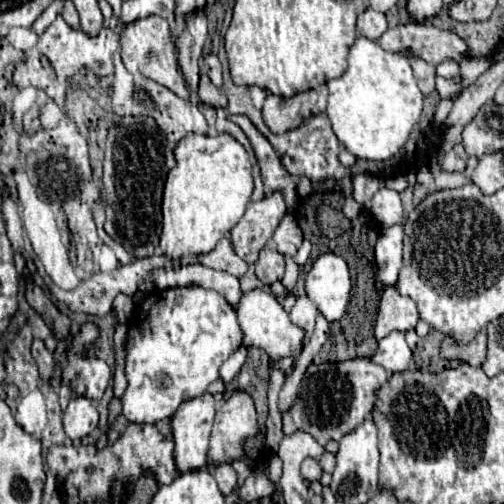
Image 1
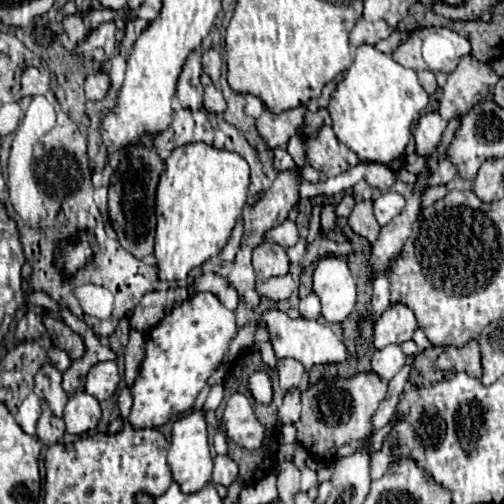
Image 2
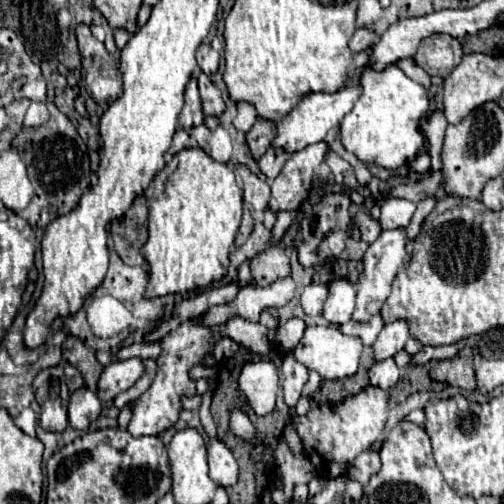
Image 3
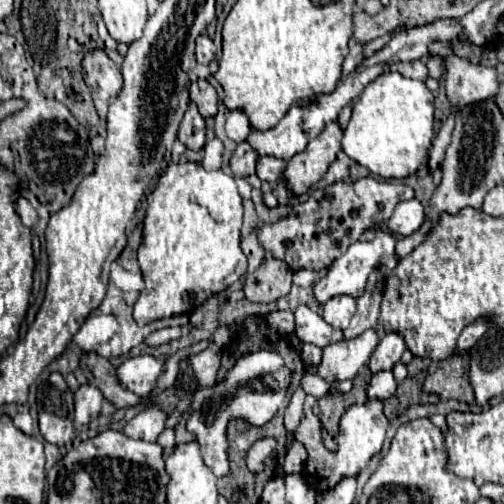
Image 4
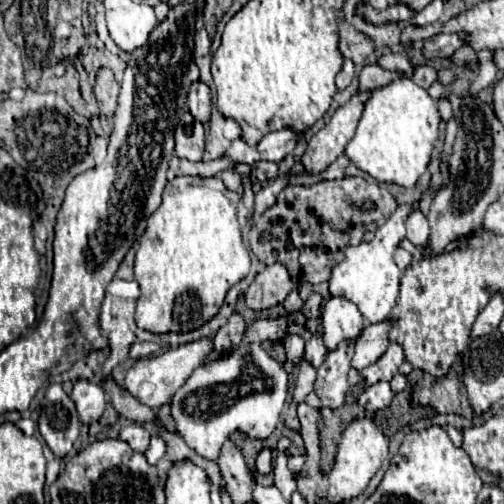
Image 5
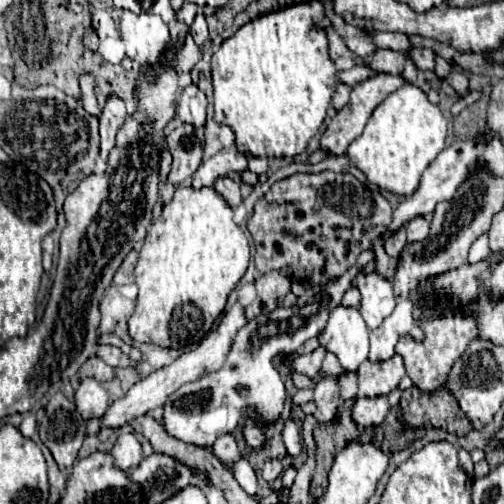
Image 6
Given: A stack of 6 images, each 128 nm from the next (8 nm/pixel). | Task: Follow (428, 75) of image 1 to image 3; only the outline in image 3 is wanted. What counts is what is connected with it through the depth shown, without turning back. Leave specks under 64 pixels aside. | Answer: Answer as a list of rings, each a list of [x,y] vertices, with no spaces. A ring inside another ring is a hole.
[[[408,58],[408,60],[400,60],[398,64],[396,64],[408,78],[412,78],[412,80],[416,80],[418,84],[422,84],[422,86],[430,86],[430,76],[424,72],[424,68],[420,68],[412,58]]]

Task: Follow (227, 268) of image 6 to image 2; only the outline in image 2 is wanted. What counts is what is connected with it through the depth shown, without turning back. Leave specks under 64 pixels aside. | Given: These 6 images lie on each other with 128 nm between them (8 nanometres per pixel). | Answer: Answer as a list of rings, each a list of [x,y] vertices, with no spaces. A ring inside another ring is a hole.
[[[204,142],[186,144],[172,152],[156,188],[158,226],[154,256],[160,280],[186,280],[194,268],[222,252],[242,216],[248,184],[248,164],[234,152],[218,150]]]

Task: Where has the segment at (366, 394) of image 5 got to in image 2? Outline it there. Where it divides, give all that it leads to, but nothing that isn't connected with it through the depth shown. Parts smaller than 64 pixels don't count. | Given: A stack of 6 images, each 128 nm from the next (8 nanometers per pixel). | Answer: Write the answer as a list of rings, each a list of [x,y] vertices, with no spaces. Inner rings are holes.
[[[392,344],[384,350],[376,350],[372,356],[372,372],[376,372],[384,382],[390,382],[392,376],[404,366],[406,356],[402,354],[402,348]]]

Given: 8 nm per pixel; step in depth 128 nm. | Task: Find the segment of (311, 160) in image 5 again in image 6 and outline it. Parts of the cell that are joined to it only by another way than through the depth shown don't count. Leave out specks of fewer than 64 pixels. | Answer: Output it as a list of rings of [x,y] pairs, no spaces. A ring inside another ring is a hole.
[[[376,72],[376,74],[370,76],[368,80],[356,84],[356,86],[352,88],[352,92],[350,92],[350,102],[332,118],[332,122],[328,124],[326,132],[322,134],[322,140],[320,140],[320,142],[322,142],[322,148],[328,150],[330,154],[332,154],[332,152],[334,152],[334,154],[344,154],[346,148],[350,146],[350,142],[356,140],[356,138],[360,136],[360,132],[364,130],[364,124],[366,124],[368,118],[372,116],[374,108],[376,108],[388,94],[396,92],[396,88],[400,88],[400,86],[404,86],[404,84],[406,84],[406,80],[404,80],[402,76],[392,76],[392,74],[384,74],[384,72]]]

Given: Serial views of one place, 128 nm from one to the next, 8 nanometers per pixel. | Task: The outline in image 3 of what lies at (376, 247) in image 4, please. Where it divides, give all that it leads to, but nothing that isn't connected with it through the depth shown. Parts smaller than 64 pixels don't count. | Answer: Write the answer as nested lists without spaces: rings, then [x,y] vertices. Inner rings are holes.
[[[308,284],[302,292],[302,308],[308,316],[318,316],[322,314],[324,300],[328,298],[328,284]]]

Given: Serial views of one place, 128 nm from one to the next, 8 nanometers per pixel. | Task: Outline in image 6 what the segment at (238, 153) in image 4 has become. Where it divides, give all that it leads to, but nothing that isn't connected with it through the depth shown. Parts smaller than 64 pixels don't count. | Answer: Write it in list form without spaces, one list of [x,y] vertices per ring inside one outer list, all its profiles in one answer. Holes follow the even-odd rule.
[[[220,178],[220,180],[216,180],[214,190],[220,192],[220,196],[224,196],[224,200],[228,202],[230,208],[240,206],[240,202],[242,202],[242,196],[240,196],[240,184],[234,182],[232,178]]]

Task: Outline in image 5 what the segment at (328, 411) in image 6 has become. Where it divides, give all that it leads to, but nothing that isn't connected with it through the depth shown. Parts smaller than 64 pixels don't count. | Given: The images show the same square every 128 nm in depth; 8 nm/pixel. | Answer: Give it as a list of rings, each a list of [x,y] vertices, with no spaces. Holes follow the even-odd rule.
[[[342,344],[336,350],[328,352],[324,364],[318,368],[318,378],[314,384],[314,392],[322,400],[326,408],[340,408],[344,404],[344,396],[348,392],[348,370],[352,362],[352,346]]]

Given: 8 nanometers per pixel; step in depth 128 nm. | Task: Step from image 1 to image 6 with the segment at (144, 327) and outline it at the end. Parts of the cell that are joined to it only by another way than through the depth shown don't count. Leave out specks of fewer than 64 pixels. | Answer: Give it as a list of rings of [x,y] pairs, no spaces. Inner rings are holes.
[[[120,434],[112,452],[114,456],[114,464],[116,468],[120,468],[122,472],[128,472],[130,466],[136,466],[142,460],[142,450],[140,450],[140,442],[134,438],[134,434]]]

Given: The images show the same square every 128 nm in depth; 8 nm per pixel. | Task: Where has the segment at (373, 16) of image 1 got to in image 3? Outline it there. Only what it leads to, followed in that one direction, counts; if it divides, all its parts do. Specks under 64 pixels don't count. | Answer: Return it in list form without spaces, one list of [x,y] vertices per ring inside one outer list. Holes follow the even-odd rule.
[[[358,28],[356,32],[354,32],[354,36],[350,38],[350,50],[356,54],[356,52],[364,52],[364,50],[368,50],[370,46],[372,46],[372,42],[374,42],[374,34],[372,32],[368,32],[366,28]]]

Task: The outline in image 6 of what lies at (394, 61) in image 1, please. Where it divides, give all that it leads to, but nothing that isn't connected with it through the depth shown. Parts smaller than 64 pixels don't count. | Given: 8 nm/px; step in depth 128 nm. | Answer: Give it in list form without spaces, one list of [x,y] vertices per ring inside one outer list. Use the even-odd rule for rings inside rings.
[[[404,84],[392,92],[372,112],[362,136],[348,146],[348,158],[378,188],[396,196],[410,196],[418,188],[418,180],[428,164],[444,150],[448,122],[440,108],[414,84]]]

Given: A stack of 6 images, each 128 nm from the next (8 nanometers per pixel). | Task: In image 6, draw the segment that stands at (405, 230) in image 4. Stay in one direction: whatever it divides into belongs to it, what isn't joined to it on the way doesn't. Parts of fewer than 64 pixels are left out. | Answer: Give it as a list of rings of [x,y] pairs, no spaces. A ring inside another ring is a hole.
[[[418,216],[414,220],[410,220],[406,224],[406,236],[408,236],[408,242],[418,242],[418,240],[424,240],[428,236],[428,222]]]

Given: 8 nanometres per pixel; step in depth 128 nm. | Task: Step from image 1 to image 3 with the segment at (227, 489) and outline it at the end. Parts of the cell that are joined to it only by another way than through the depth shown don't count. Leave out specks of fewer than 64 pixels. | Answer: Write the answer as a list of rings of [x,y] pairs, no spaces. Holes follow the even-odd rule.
[[[210,436],[208,440],[208,466],[210,466],[210,478],[220,486],[234,486],[238,480],[238,464],[234,462],[232,452],[228,452],[226,444]]]

